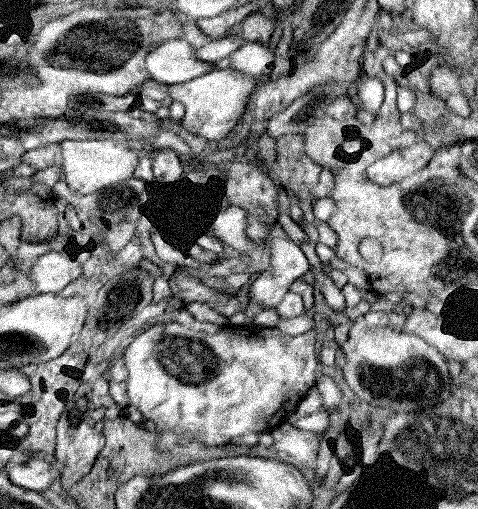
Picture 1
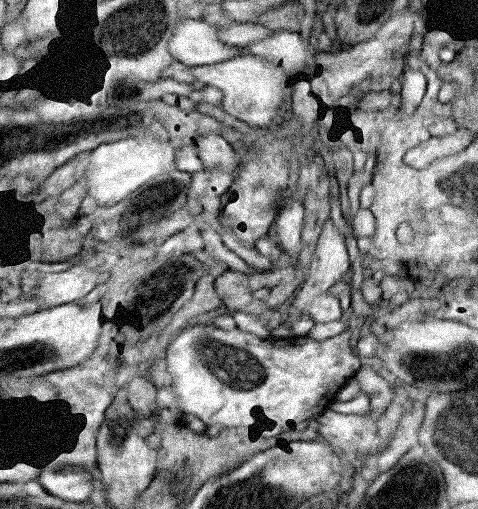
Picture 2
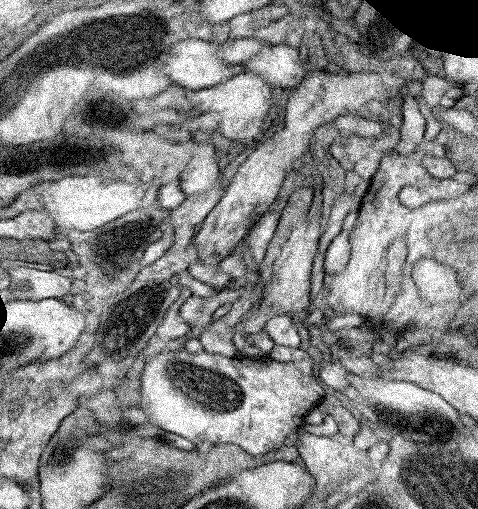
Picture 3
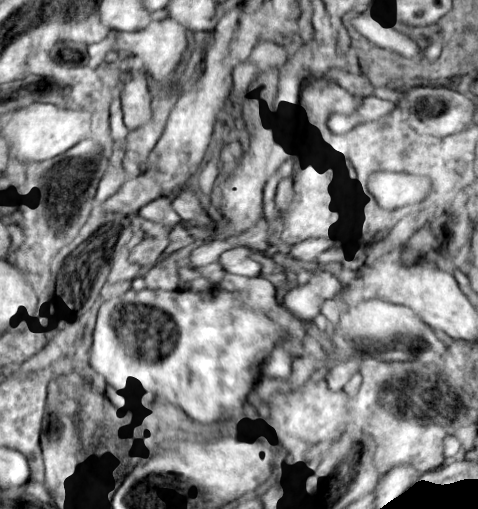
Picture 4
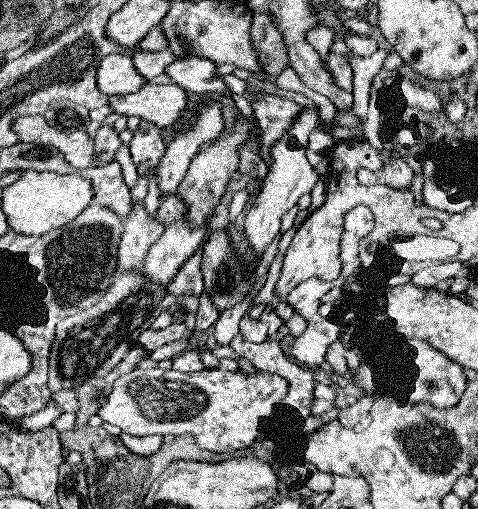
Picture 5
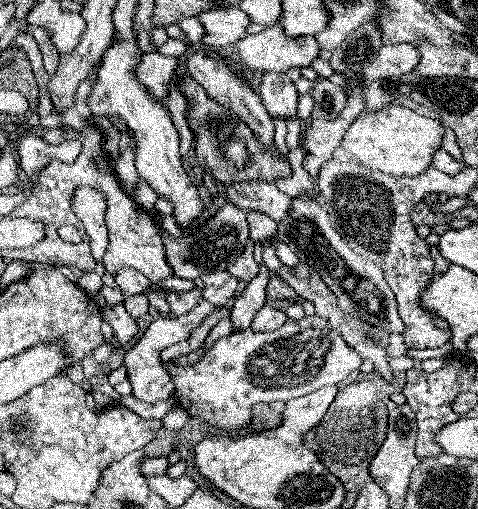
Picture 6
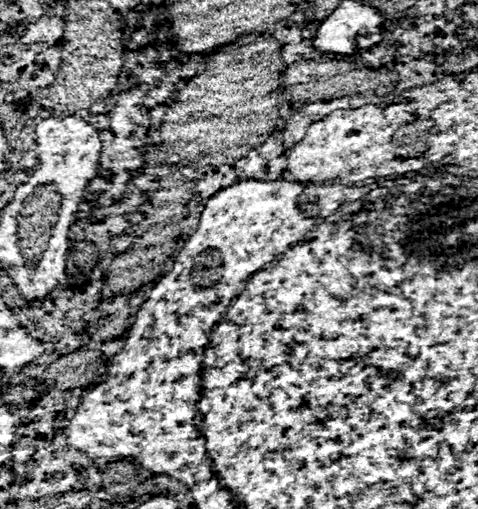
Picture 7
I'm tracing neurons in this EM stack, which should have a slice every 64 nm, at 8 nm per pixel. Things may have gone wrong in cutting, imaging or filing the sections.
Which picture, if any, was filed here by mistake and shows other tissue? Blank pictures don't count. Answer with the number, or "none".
7

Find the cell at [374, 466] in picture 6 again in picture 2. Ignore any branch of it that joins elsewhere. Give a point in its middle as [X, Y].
[128, 461]

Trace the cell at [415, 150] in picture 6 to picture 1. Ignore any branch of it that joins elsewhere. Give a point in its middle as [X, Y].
[88, 166]

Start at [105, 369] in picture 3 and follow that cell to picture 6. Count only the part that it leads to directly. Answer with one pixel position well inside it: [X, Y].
[397, 347]

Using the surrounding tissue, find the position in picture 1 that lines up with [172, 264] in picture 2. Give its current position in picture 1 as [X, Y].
[133, 269]

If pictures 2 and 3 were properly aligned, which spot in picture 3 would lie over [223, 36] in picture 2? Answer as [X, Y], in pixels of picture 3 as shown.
[230, 54]

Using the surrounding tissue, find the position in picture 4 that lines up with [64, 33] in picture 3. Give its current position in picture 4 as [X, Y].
[31, 0]

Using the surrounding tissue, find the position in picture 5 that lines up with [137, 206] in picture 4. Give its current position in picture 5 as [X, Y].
[165, 281]

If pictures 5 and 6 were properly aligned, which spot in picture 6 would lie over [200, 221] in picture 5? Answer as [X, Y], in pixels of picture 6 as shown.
[248, 193]

